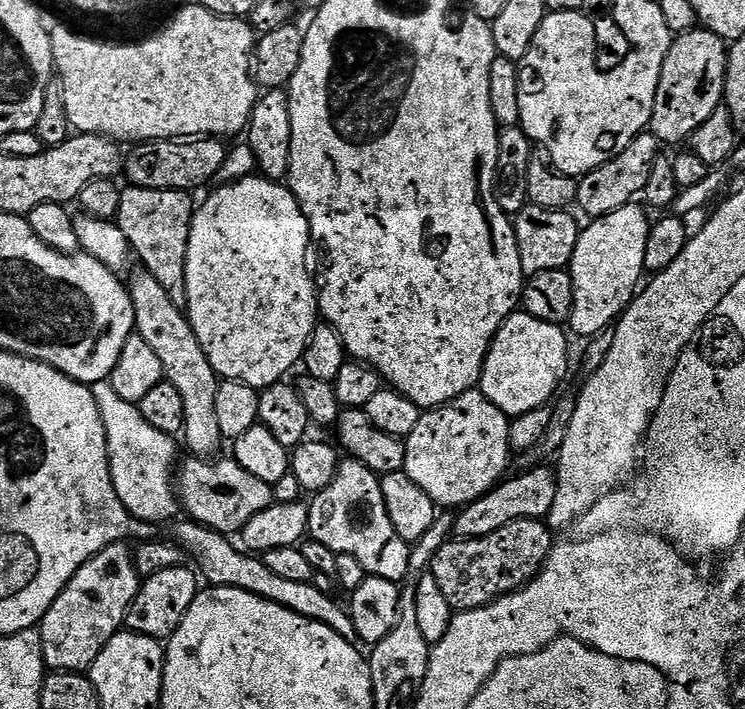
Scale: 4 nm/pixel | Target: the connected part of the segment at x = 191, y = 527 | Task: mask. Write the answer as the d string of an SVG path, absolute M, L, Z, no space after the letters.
M184 518L184 521L176 528L175 539L179 547L183 548L189 557L196 559L195 567L208 579L207 583L221 588L241 588L250 594L260 596L264 600L274 602L278 606L286 606L314 622L322 622L330 626L342 638L356 640L354 622L348 617L347 611L340 608L320 588L315 588L312 582L290 582L287 578L278 578L278 574L271 572L264 564L259 555L249 554L247 551L235 548L229 537L222 532L215 532L206 526L197 524L191 518Z

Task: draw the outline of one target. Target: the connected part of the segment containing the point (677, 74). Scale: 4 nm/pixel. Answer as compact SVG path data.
M697 26L691 32L681 32L675 37L666 54L666 62L662 62L662 74L658 78L658 90L654 98L654 110L650 131L657 137L661 145L680 144L687 141L724 104L724 83L728 69L729 45L718 34L709 32L703 26Z

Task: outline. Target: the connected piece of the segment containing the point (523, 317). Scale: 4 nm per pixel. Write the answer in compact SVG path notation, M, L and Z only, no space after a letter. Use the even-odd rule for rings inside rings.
M517 310L512 313L510 318L506 318L506 322L502 322L502 326L498 330L498 334L492 339L492 344L488 348L488 356L484 360L484 369L480 375L480 382L478 390L490 402L494 402L494 406L498 406L498 410L502 410L504 415L509 418L515 418L526 414L528 411L538 410L540 407L549 403L552 395L560 388L560 383L564 380L564 375L568 372L568 340L564 337L565 329L558 324L551 324L550 322L540 321L531 311Z

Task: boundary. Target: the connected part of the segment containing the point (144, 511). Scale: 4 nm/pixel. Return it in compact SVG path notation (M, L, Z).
M111 379L93 384L91 389L106 430L114 490L118 498L122 498L122 506L126 506L132 519L159 526L163 520L170 519L178 512L178 497L174 487L177 441L162 434L162 430L154 430L154 426L150 426L146 418L142 418L137 405L126 402L126 398L118 398Z

